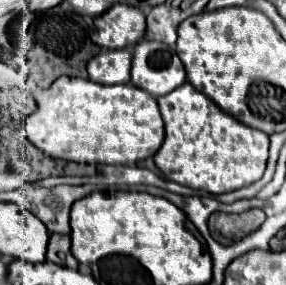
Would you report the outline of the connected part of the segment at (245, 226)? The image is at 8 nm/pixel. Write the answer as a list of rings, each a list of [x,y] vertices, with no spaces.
[[[251,208],[241,214],[215,212],[209,216],[209,230],[211,234],[231,236],[231,244],[233,244],[239,242],[251,230],[257,230],[263,224],[263,220],[265,220],[265,212],[259,208]]]

